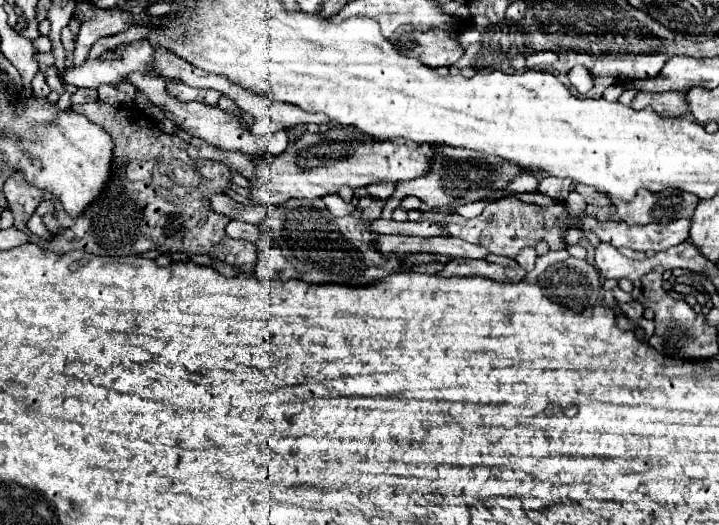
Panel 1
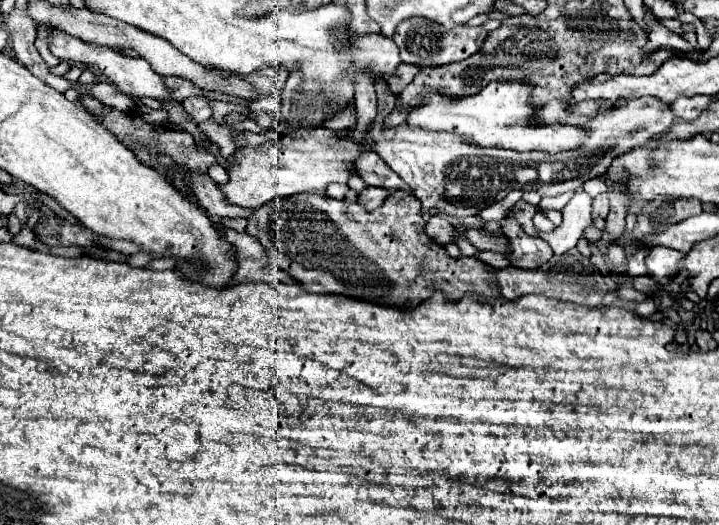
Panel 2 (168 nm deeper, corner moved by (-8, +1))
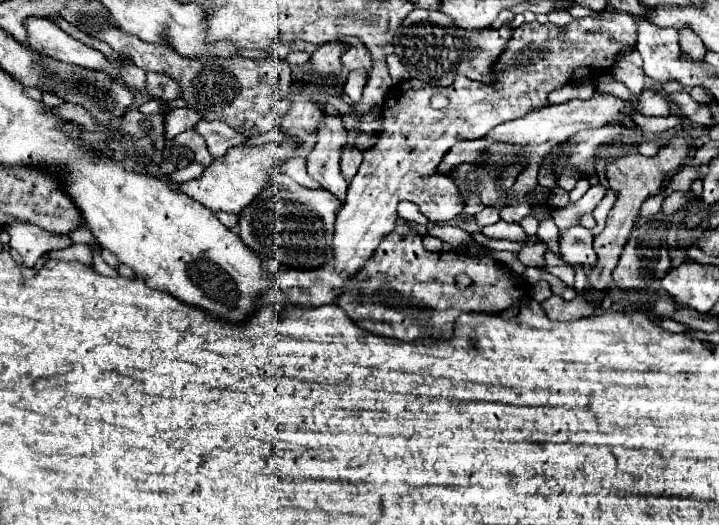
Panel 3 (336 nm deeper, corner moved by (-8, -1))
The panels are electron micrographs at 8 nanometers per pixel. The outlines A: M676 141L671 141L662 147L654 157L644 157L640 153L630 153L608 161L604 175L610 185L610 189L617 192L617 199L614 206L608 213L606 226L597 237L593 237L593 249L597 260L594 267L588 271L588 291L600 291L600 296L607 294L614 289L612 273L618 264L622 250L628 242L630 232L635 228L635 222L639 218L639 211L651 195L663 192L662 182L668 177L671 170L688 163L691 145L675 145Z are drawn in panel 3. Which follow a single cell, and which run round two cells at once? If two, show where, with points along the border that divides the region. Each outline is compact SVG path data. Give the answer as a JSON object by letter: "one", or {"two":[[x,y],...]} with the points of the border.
{"A":"one"}

